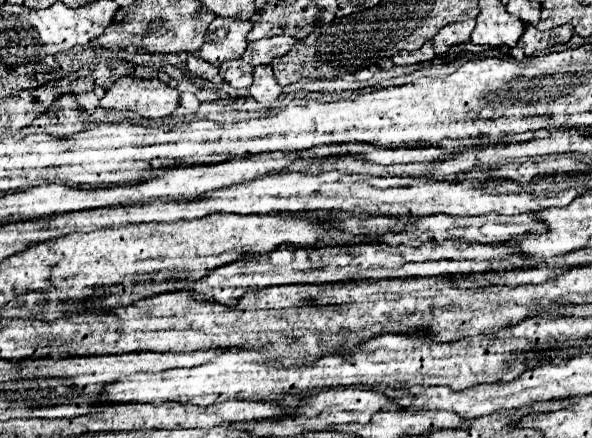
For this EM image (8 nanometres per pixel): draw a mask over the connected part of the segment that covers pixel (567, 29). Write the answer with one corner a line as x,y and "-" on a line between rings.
564,24
562,26
552,29
552,35
556,39
556,43
567,44
574,34
575,30
571,24

